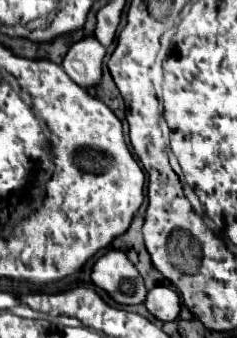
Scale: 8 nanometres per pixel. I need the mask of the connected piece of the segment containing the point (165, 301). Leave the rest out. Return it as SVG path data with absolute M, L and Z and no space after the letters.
M159 285L147 293L145 307L159 321L175 321L179 317L181 301L173 289Z

